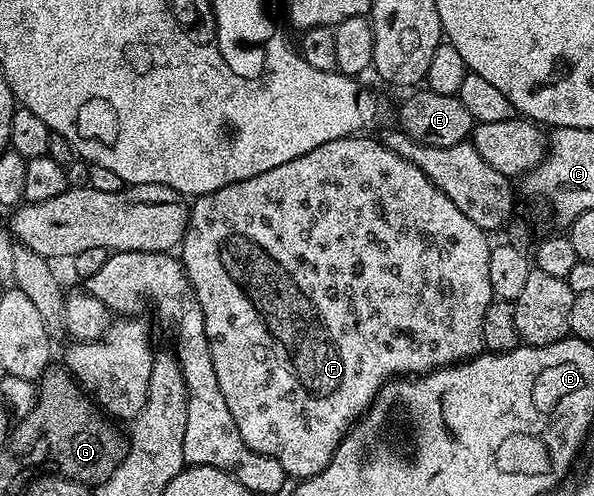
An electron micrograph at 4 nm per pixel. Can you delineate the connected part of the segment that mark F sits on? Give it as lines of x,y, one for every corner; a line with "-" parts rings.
353,136
330,140
330,144
322,144
322,148
314,148
314,152
306,152
306,156
298,156
298,160
290,160
290,164
278,164
278,168
270,168
270,172
258,172
258,176
250,176
250,180
238,180
234,184
226,184
226,188
218,188
209,194
201,194
191,203
188,211
188,227
184,233
184,241
178,247
179,257
184,264
184,271
192,285
192,291
196,294
198,304
202,308
202,316
206,324
206,336
210,344
210,356
214,360
214,372
218,372
218,388
222,388
222,396
226,396
226,408
230,408
230,416
234,416
234,424
238,424
238,432
242,432
242,440
254,452
274,456
278,464
288,473
289,479
303,480
322,472
326,464
334,456
338,444
347,436
357,418
372,405
376,393
384,387
384,383
395,379
397,376
419,376
428,374
432,370
440,370
444,366
455,366
458,362
467,362
475,358
477,354
485,353
484,337
482,336
482,316
486,316
486,308
494,301
490,288
490,252
492,246
488,242
489,235
474,220
468,219
458,204
450,200
440,191
434,183
410,160
402,160
394,152
384,147
383,141
376,142
372,136

